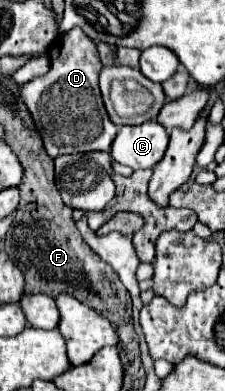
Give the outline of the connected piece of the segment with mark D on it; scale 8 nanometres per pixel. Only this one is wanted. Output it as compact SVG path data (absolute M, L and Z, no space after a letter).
M78 27L58 35L48 49L50 71L42 77L20 85L20 99L28 107L32 121L42 135L44 149L50 157L88 151L110 151L118 125L110 121L98 89L102 69L96 43Z

